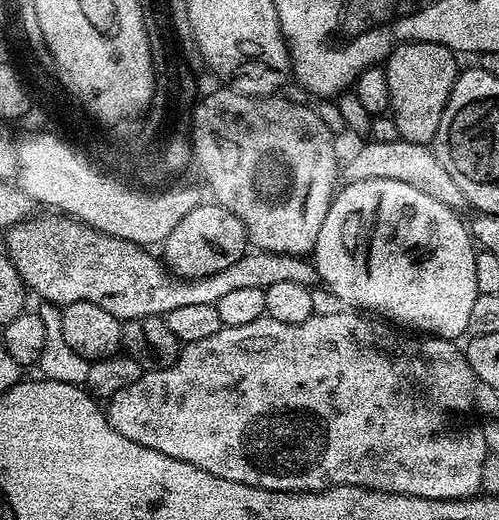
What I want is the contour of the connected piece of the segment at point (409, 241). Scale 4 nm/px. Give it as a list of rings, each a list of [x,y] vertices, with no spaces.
[[[375,177],[349,181],[343,187],[344,190],[341,188],[333,196],[322,231],[318,231],[314,250],[317,278],[331,293],[338,295],[345,306],[371,311],[397,326],[409,325],[412,328],[409,330],[424,335],[463,338],[478,293],[478,278],[474,275],[477,255],[474,238],[469,226],[460,222],[461,214],[446,207],[446,203],[438,203],[438,199],[430,199],[430,195],[410,187],[410,183],[398,183],[398,179]]]

